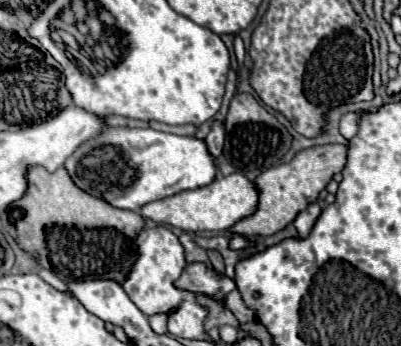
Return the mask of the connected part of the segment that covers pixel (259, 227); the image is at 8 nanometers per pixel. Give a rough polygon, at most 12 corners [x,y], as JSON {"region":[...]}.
{"region":[[343,144],[299,150],[255,180],[257,212],[229,230],[271,236],[347,164]]}

